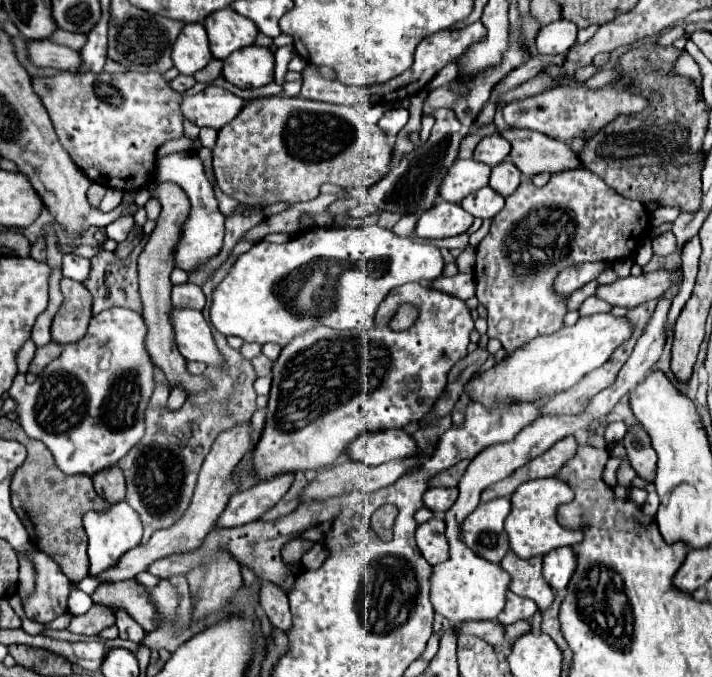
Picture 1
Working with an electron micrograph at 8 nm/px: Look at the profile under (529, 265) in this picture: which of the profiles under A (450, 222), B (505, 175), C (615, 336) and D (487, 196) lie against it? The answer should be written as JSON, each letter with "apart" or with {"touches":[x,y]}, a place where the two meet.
{"A":"apart","B":{"touches":[516,188]},"C":{"touches":[535,337]},"D":{"touches":[502,208]}}

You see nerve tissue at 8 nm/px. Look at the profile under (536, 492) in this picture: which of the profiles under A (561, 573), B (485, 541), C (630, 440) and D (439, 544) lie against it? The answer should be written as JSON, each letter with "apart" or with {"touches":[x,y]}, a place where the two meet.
{"A":{"touches":[556,547]},"B":{"touches":[504,522]},"C":"apart","D":"apart"}

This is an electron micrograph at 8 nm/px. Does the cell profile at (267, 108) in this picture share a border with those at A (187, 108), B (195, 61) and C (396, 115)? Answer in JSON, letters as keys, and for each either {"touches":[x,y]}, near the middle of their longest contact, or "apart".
{"A":{"touches":[232,119]},"B":"apart","C":{"touches":[384,133]}}

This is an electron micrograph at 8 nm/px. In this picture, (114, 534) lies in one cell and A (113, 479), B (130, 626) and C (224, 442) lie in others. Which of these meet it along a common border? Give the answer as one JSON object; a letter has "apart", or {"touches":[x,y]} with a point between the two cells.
{"A":{"touches":[117,501]},"B":"apart","C":{"touches":[117,559]}}

